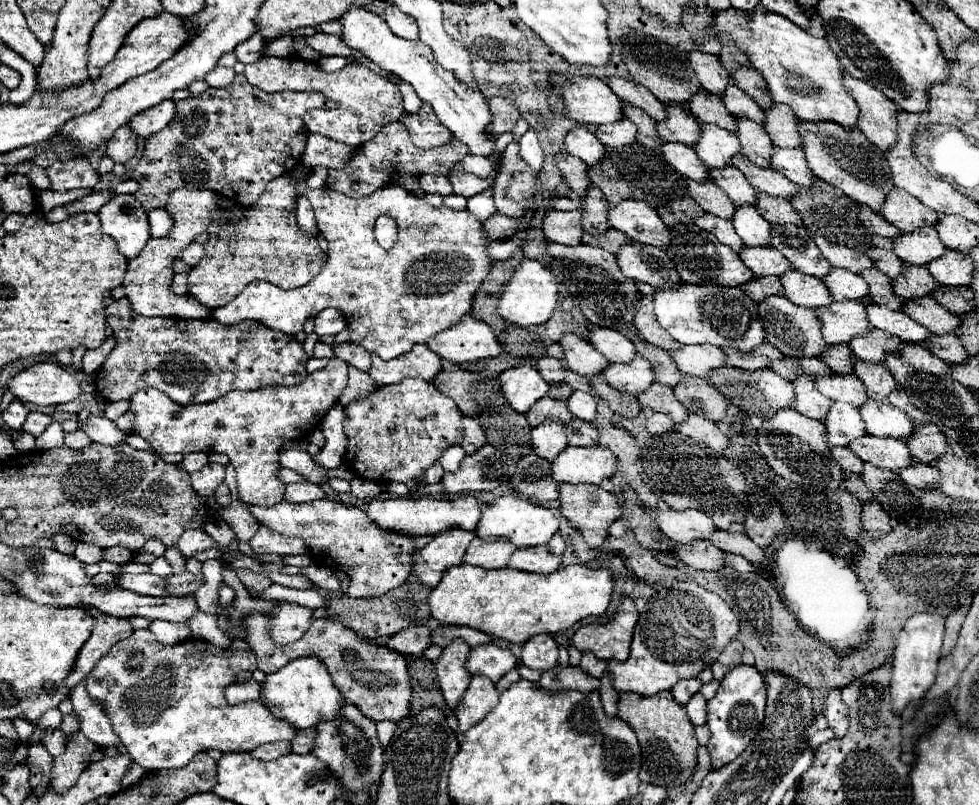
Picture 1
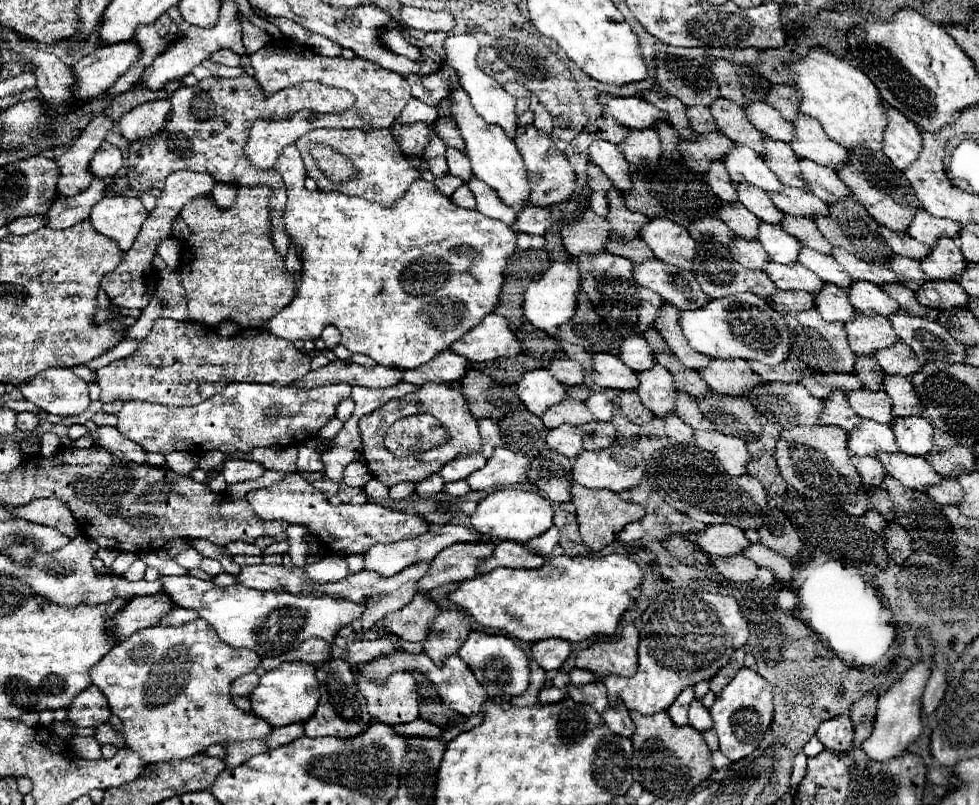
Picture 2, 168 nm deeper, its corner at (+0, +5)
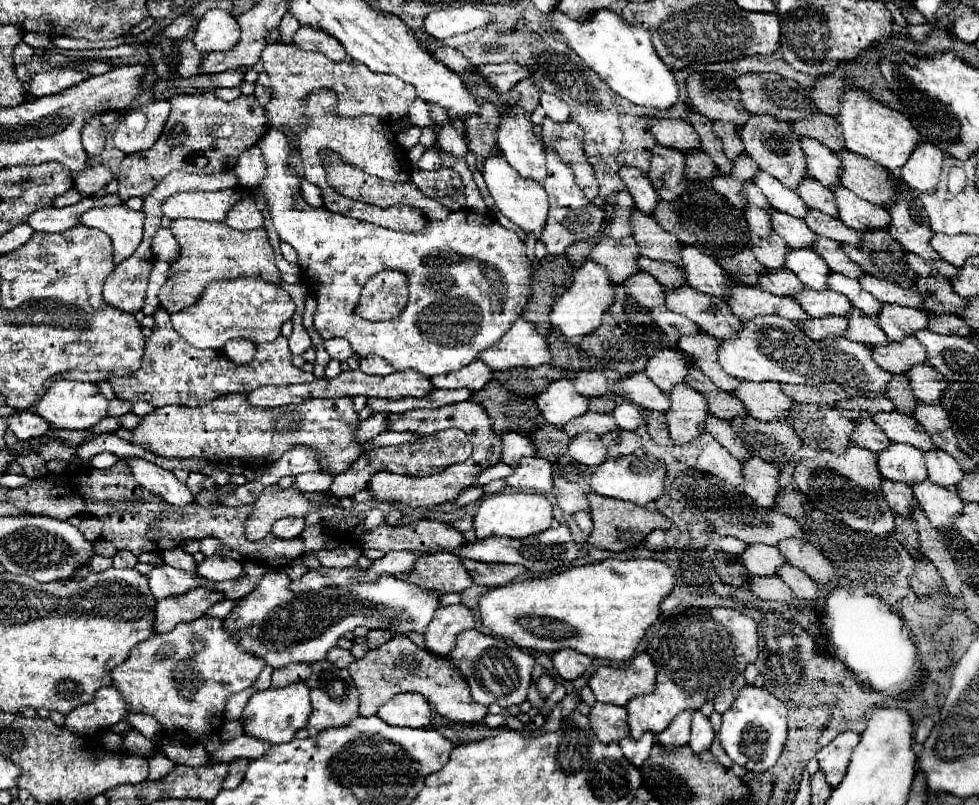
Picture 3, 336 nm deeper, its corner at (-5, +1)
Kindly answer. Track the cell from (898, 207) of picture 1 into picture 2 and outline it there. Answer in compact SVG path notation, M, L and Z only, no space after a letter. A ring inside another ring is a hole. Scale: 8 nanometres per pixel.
M917 210L915 218L911 220L911 226L907 228L907 234L927 246L935 244L937 238L947 236L947 238L955 238L961 230L961 224L949 218L935 218L931 214L927 214L927 210Z

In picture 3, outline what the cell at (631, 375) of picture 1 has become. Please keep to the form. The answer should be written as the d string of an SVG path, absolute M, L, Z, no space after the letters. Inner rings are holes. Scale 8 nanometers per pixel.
M678 384L670 392L672 408L666 412L666 422L670 436L676 444L690 444L700 434L704 434L704 420L708 416L708 404L702 394L698 394L688 384Z

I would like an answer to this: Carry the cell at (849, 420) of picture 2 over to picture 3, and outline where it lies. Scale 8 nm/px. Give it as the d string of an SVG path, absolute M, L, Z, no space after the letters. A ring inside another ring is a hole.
M864 414L860 420L856 420L856 432L852 434L852 444L872 450L872 452L880 452L884 450L884 446L888 446L888 436L874 424L874 420Z

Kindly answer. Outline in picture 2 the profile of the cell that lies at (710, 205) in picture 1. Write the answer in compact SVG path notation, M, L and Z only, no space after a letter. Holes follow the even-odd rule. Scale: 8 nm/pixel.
M723 202L723 206L719 206L717 216L737 234L743 238L755 238L757 234L757 224L759 218L755 218L755 214L751 214L745 206L741 206L739 202L735 202L735 206L727 206L727 202Z

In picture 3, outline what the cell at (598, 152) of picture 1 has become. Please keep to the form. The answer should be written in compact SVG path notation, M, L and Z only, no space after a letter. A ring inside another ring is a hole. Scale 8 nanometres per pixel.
M624 166L620 172L620 178L622 182L628 186L634 202L636 202L636 208L648 216L654 214L656 206L658 206L658 200L660 196L656 194L654 186L650 184L650 180L646 176L642 176L636 168L630 168L630 166Z

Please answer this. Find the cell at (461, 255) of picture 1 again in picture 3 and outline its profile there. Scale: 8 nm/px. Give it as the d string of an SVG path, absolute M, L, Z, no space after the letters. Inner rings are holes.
M270 128L268 134L258 142L258 146L266 162L266 176L262 178L260 188L248 190L236 186L220 192L182 192L168 198L162 204L162 210L170 220L194 218L224 222L228 210L244 194L252 198L264 196L274 230L278 232L282 242L288 242L298 252L302 277L310 289L316 290L318 310L314 314L314 326L324 340L334 336L348 338L358 358L364 358L366 354L376 354L388 360L394 366L394 370L416 368L424 376L436 376L460 370L462 366L468 366L470 362L478 360L480 352L496 346L496 342L500 342L500 338L510 330L512 322L516 322L516 318L524 312L528 300L532 298L532 266L526 256L526 246L512 230L506 230L496 220L490 222L488 214L478 214L472 210L450 212L446 220L430 220L424 232L420 234L380 228L376 224L368 224L356 218L334 214L326 208L314 208L306 204L300 196L300 178L296 178L286 166L286 158L292 148L286 142L282 130ZM384 268L394 268L408 276L410 300L406 310L390 322L368 322L364 318L358 318L354 314L354 308L358 302L360 288L366 284L370 276Z

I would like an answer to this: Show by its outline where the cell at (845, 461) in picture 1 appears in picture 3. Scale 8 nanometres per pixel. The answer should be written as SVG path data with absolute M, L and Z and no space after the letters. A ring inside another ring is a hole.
M882 480L882 494L888 502L888 506L892 508L894 514L902 514L902 516L912 516L914 508L920 508L914 492L910 486L900 484L900 482L892 482L892 480Z

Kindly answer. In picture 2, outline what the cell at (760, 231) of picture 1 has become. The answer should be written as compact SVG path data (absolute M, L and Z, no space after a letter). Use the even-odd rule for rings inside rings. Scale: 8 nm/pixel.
M759 222L759 234L757 240L767 250L769 258L779 264L793 264L797 262L799 254L799 240L787 234L781 226L771 226L769 222Z

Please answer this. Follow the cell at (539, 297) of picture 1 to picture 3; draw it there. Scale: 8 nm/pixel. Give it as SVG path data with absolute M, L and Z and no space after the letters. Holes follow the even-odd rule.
M588 260L582 268L578 268L574 272L574 282L568 288L568 292L564 292L560 298L556 298L552 312L550 312L552 326L556 330L560 330L566 338L582 338L586 334L592 334L602 324L604 314L614 304L614 298L616 298L614 284L608 278L608 272L604 270L604 266Z

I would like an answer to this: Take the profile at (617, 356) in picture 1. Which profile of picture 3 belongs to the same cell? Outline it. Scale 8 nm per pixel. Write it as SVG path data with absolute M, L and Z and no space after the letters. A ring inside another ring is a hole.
M660 350L650 356L644 372L658 388L662 388L666 394L670 394L670 390L676 384L686 382L690 366L692 364L686 362L686 358L680 350Z

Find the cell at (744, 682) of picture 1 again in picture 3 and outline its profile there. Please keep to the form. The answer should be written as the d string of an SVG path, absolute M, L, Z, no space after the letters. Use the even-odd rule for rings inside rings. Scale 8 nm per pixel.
M744 686L740 690L732 708L722 714L722 728L718 732L722 748L732 758L732 762L750 772L770 770L784 750L786 736L786 706L778 698L774 698L766 688L756 686Z

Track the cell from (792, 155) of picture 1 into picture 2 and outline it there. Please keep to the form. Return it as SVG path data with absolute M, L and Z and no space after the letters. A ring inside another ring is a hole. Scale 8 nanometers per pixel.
M799 158L801 166L801 178L807 184L807 188L819 196L827 204L835 204L849 196L851 192L845 188L845 184L837 178L835 170L827 170L827 166L819 166L817 162L811 162L807 158Z

